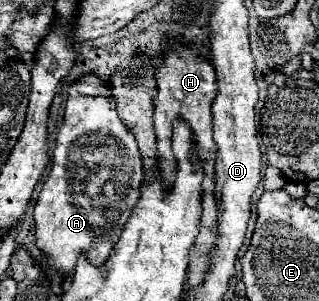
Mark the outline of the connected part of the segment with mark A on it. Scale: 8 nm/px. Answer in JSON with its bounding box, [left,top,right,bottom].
[33,74,141,276]

